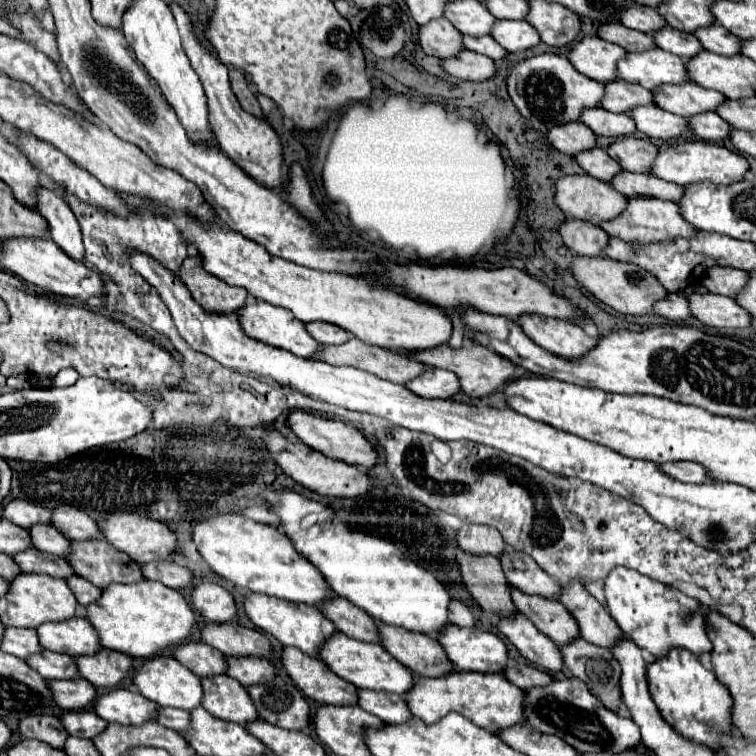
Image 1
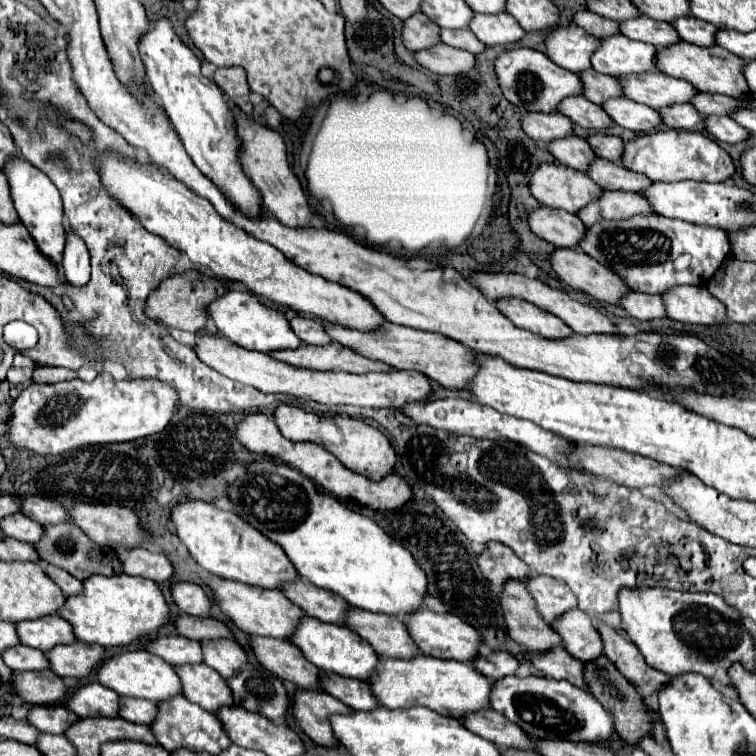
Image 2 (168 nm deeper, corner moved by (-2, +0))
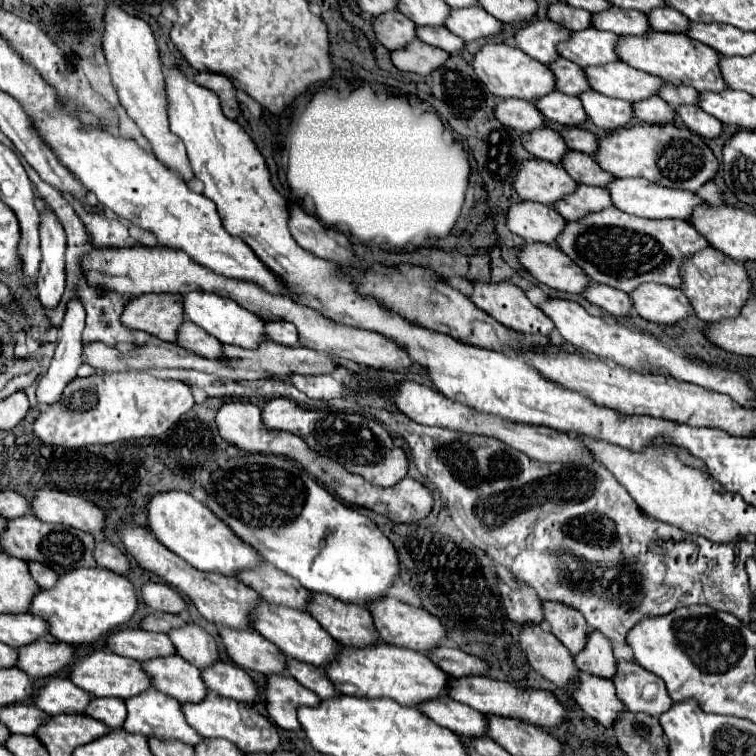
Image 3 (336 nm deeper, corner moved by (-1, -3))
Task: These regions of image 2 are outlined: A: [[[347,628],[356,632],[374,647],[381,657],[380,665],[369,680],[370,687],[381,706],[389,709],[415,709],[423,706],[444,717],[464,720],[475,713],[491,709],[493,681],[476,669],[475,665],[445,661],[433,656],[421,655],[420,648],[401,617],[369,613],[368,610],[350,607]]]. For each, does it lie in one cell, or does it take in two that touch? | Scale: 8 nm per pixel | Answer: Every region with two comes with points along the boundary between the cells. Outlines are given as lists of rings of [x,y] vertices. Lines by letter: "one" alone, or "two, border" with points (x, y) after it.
A: two, border (421, 655), (410, 659), (381, 658)

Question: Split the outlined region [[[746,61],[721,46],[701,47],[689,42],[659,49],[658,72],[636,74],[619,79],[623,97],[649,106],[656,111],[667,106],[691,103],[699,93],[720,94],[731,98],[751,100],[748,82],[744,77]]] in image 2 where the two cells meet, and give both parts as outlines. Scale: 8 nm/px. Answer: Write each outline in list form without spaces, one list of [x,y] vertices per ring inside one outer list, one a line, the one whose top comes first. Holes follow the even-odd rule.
[[[679,42],[679,45],[659,49],[658,72],[672,78],[686,80],[695,86],[699,93],[720,94],[731,98],[751,100],[748,82],[744,77],[746,61],[728,52],[721,46],[701,47],[689,42]]]
[[[662,72],[636,74],[619,79],[619,82],[623,97],[656,111],[667,109],[667,106],[691,103],[692,98],[699,94],[697,88],[686,80],[672,78]]]

